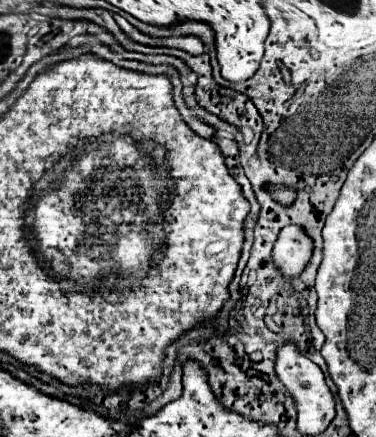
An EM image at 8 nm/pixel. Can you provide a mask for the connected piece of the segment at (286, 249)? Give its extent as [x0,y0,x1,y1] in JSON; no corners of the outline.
[272,225,312,279]

